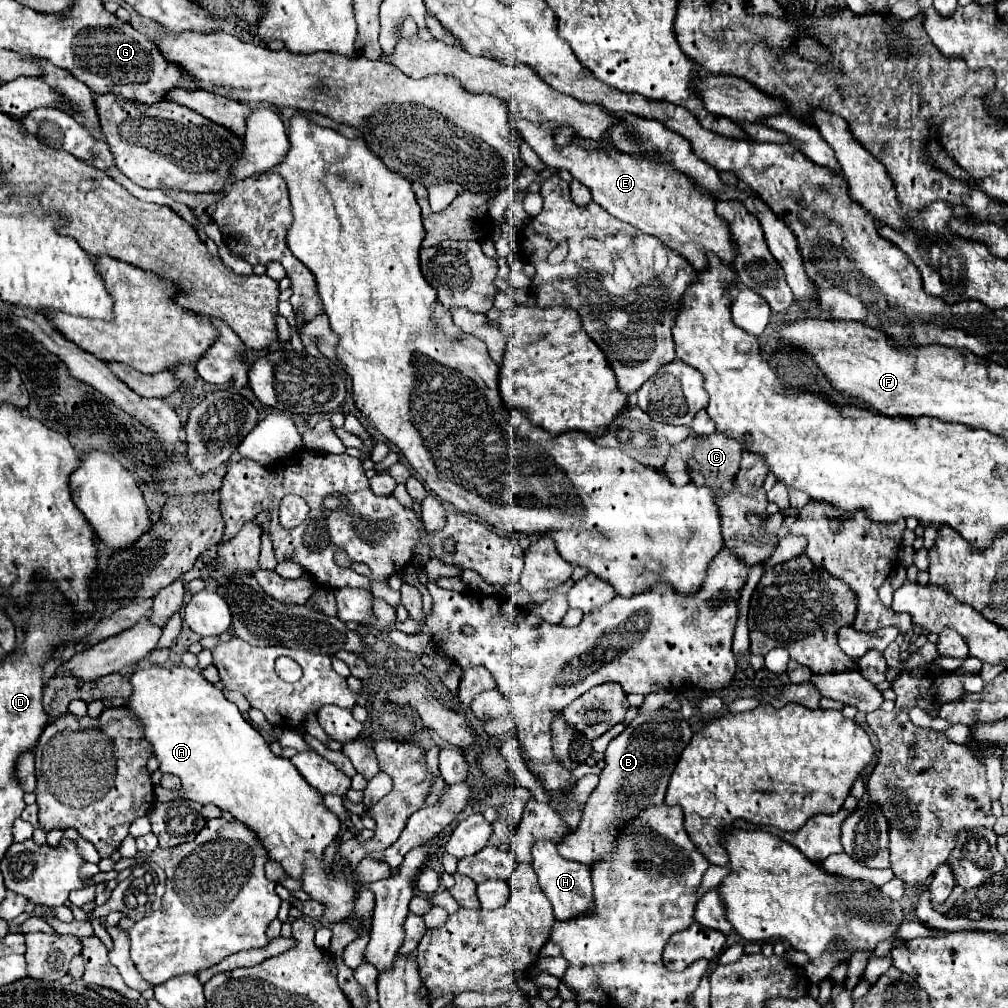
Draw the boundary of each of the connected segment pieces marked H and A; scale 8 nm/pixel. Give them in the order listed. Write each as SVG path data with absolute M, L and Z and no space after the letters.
M541 840L531 848L533 868L539 876L539 886L547 894L553 904L553 912L557 920L569 920L581 912L587 912L593 904L593 886L591 886L591 870L587 864L577 864L575 860L565 860L551 840Z
M143 662L129 678L133 692L127 698L131 712L143 724L145 738L153 746L153 756L159 760L159 770L169 772L181 778L183 790L169 792L169 790L155 790L157 802L167 802L177 796L189 798L199 804L215 804L243 824L247 824L259 836L261 844L267 848L269 858L281 862L285 872L291 878L303 880L303 890L313 898L325 904L325 918L329 922L347 920L353 912L355 890L353 886L355 876L349 874L347 868L331 870L331 874L323 872L323 850L337 838L339 834L339 818L323 806L321 794L317 794L303 778L297 774L297 768L287 758L275 756L269 750L269 744L263 736L243 718L235 704L231 704L223 692L207 682L199 670L177 666L177 664L149 664Z

